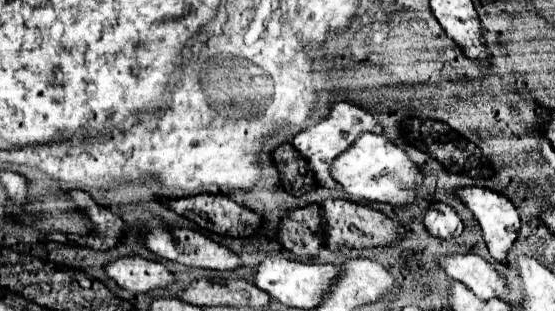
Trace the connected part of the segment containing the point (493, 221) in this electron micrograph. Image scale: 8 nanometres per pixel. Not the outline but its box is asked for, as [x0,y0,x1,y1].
[455,186,521,262]

